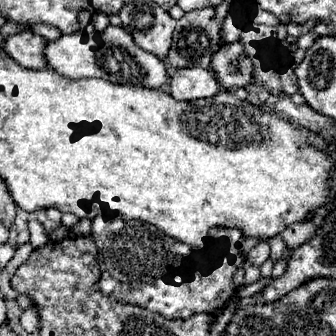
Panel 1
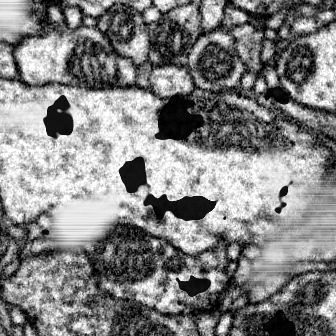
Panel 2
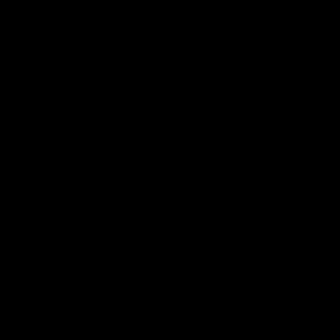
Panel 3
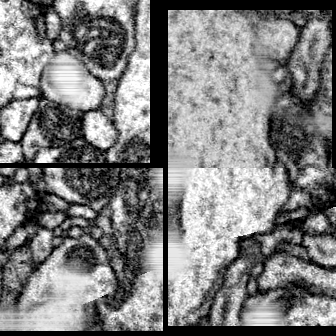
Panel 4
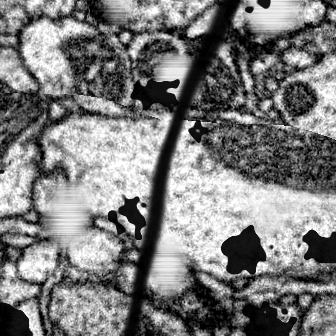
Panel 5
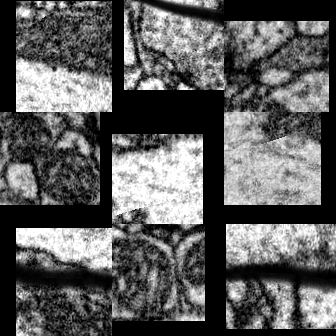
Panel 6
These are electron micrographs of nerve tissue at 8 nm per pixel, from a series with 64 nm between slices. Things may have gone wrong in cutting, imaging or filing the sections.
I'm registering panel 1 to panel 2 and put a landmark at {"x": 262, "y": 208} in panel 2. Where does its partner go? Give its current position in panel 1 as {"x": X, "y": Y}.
{"x": 274, "y": 214}

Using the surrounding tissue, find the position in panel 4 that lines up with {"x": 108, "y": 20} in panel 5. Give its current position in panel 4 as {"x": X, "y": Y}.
{"x": 42, "y": 27}

